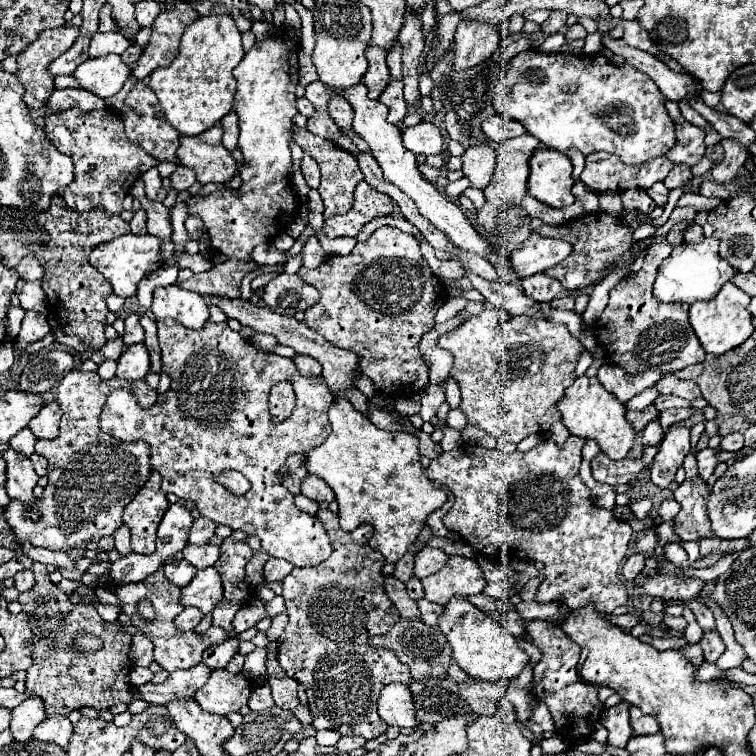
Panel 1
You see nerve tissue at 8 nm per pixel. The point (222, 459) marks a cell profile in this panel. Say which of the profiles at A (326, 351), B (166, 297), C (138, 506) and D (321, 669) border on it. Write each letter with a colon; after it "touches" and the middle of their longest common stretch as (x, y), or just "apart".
A: touches (328, 386)
B: touches (182, 323)
C: touches (161, 480)
D: touches (331, 545)

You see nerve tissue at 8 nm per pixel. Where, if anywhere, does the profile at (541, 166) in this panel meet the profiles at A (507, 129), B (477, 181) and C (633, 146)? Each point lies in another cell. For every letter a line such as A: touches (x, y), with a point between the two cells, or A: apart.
A: apart
B: apart
C: touches (553, 149)

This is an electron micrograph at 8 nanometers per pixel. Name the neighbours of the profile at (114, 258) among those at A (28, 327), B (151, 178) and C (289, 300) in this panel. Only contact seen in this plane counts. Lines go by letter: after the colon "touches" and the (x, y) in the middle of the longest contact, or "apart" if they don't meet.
A: apart
B: apart
C: apart

